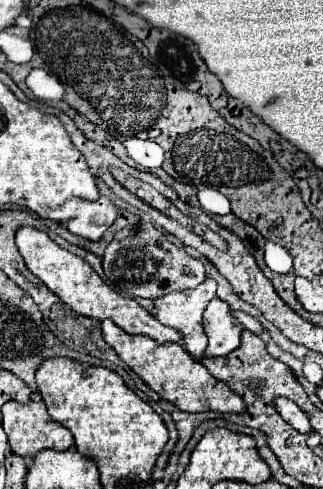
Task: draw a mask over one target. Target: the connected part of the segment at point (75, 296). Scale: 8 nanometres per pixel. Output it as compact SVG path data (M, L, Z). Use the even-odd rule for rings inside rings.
M22 227L16 233L16 245L20 249L20 255L24 257L26 267L44 281L44 285L56 293L72 311L96 319L96 321L104 321L104 319L112 319L120 329L124 329L130 335L146 335L150 339L154 339L156 343L180 343L182 335L172 329L162 325L154 315L150 315L144 307L140 307L134 299L130 297L122 297L116 291L112 291L100 277L98 273L80 257L72 255L70 251L62 249L60 245L56 245L44 231L38 231L34 227Z

